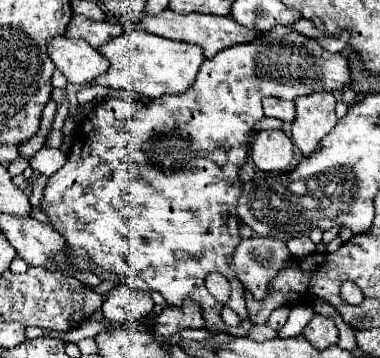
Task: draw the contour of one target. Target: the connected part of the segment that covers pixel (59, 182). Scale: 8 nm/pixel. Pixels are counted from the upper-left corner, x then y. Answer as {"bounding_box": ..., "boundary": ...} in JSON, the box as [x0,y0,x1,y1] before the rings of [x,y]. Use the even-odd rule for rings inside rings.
{"bounding_box":[41,28,349,336],"boundary":[[[273,28],[273,32],[261,34],[253,44],[225,48],[225,52],[219,52],[213,60],[205,60],[193,86],[183,94],[165,94],[137,104],[121,98],[101,100],[75,128],[67,164],[49,176],[45,186],[41,210],[69,244],[69,252],[57,256],[57,262],[69,262],[79,270],[91,270],[91,264],[95,262],[105,272],[137,276],[145,280],[151,290],[161,292],[167,304],[181,304],[181,300],[193,296],[193,300],[205,308],[205,322],[209,330],[247,336],[251,322],[243,302],[243,284],[233,274],[229,256],[241,242],[235,206],[243,182],[237,172],[247,162],[253,126],[263,118],[261,100],[265,96],[295,100],[297,96],[321,90],[337,92],[345,88],[347,82],[349,64],[341,54],[323,52],[317,42],[293,32],[293,28]],[[215,148],[223,148],[227,152],[229,160],[225,166],[217,166],[211,160],[197,156],[199,150]],[[175,250],[187,250],[191,256],[187,260],[177,260],[173,256]],[[209,272],[219,272],[229,280],[233,290],[229,296],[229,308],[239,314],[239,326],[231,328],[221,320],[223,304],[217,302],[205,288],[205,276]]]}

